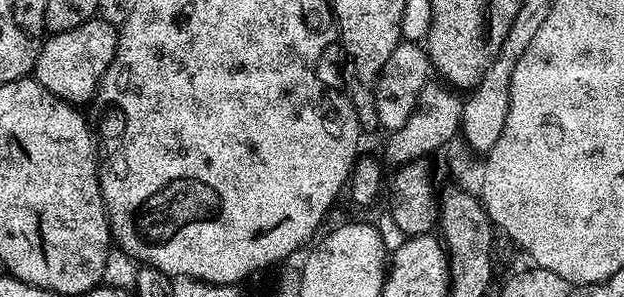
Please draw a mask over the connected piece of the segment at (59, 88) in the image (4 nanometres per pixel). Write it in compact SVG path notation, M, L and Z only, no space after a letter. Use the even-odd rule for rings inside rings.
M98 16L87 20L87 24L79 24L79 28L49 34L41 43L37 63L33 65L32 77L36 78L39 84L43 84L47 92L59 96L64 102L92 103L115 56L118 33L118 27L112 26L110 22Z

